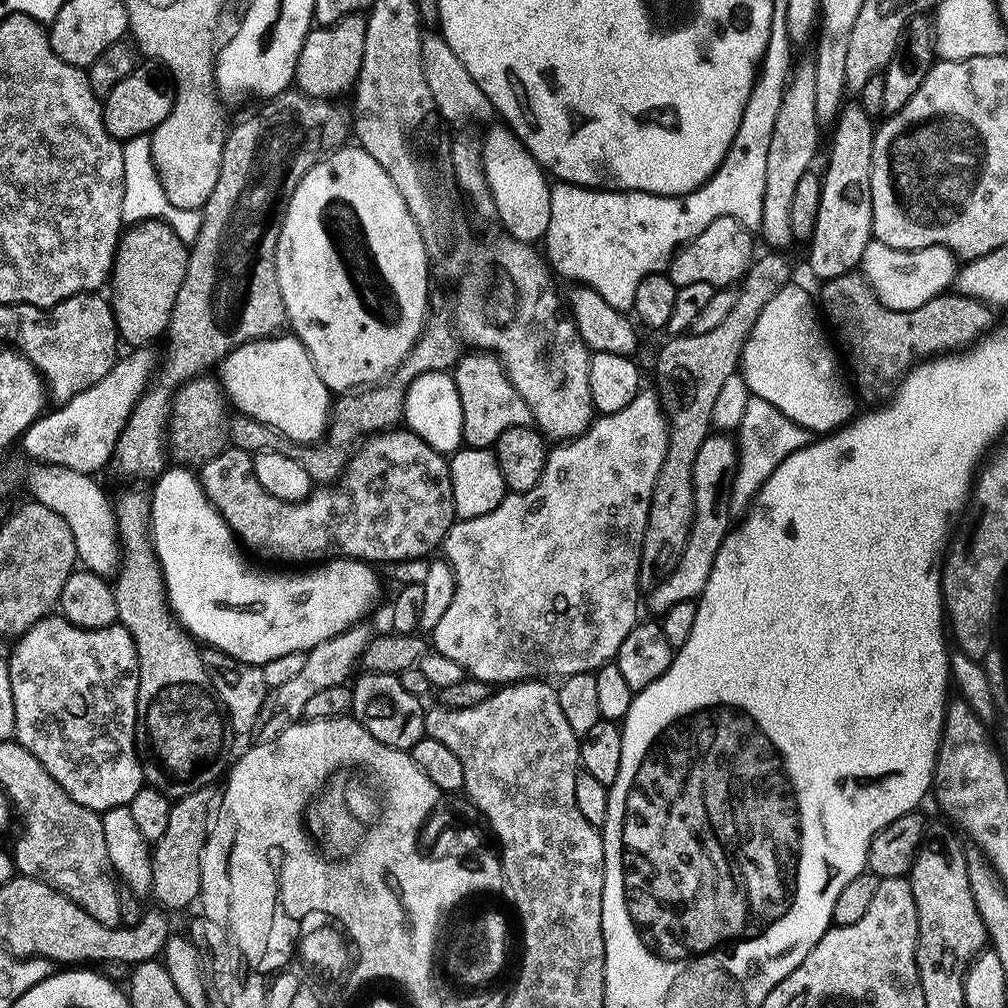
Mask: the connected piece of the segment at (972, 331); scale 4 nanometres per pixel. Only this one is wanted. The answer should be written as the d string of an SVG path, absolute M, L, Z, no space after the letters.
M859 271L825 280L819 287L818 304L823 319L831 331L832 328L836 331L848 355L851 379L861 401L887 401L896 385L921 360L963 350L975 344L994 324L993 309L989 305L959 294L936 296L918 306L918 310L890 310L874 294L868 280Z

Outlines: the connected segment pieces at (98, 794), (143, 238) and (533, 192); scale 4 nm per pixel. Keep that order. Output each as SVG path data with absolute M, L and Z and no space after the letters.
M53 614L43 616L37 624L30 630L24 632L24 635L15 641L12 653L6 656L10 666L10 694L12 695L12 705L14 706L14 722L16 723L15 741L30 750L42 766L62 786L74 802L82 806L92 808L95 812L101 814L108 812L111 808L118 808L128 805L138 794L140 788L145 787L140 757L136 755L136 703L138 702L138 650L134 646L134 638L130 638L128 629L123 624L117 622L111 624L109 628L99 628L98 630L86 630L74 626L66 617Z
M141 220L120 237L110 277L110 303L116 319L116 330L128 346L148 346L165 335L172 321L174 302L186 278L189 245L181 240L175 228L162 220Z
M507 126L499 127L483 133L480 142L482 170L486 170L486 182L494 198L496 216L504 223L503 231L515 240L527 244L543 241L546 226L550 226L552 190L549 177L528 152L528 147L516 137L515 131Z

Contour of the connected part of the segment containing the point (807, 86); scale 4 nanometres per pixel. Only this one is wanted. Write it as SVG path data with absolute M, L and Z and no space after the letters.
M797 63L784 88L782 106L778 106L778 118L774 118L774 134L770 134L770 151L766 153L766 194L762 200L762 222L758 229L764 235L767 247L772 250L788 250L794 244L792 235L792 207L794 190L798 182L813 167L816 151L820 148L822 125L814 114L815 63Z

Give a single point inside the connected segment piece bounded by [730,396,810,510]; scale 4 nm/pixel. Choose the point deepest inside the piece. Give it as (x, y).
(766, 437)

